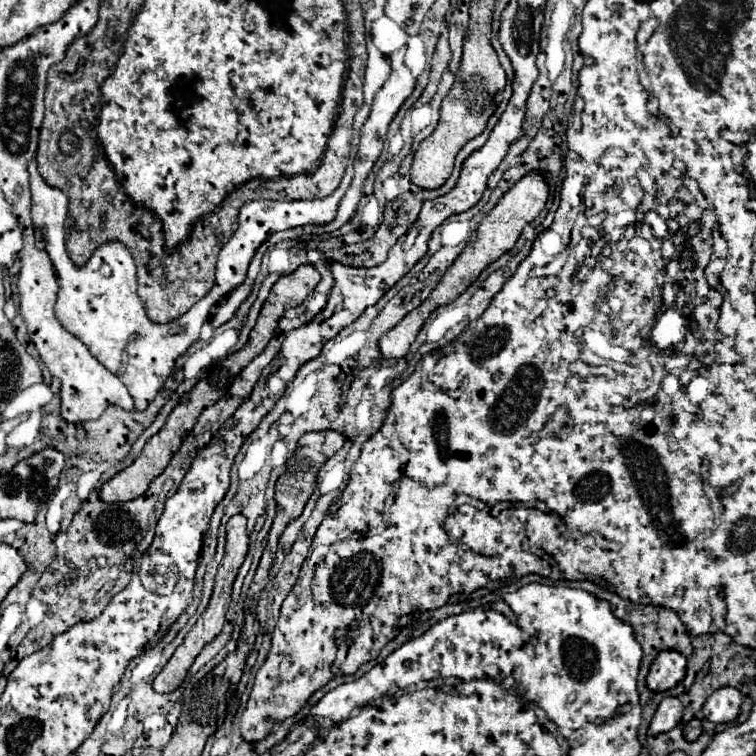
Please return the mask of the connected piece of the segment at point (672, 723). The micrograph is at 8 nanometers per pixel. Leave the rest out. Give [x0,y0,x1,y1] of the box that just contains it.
[650,697,682,733]

